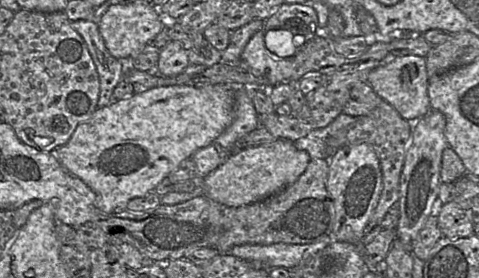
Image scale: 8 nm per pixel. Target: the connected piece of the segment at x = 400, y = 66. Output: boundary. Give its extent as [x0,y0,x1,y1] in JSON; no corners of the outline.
[367,54,431,124]

